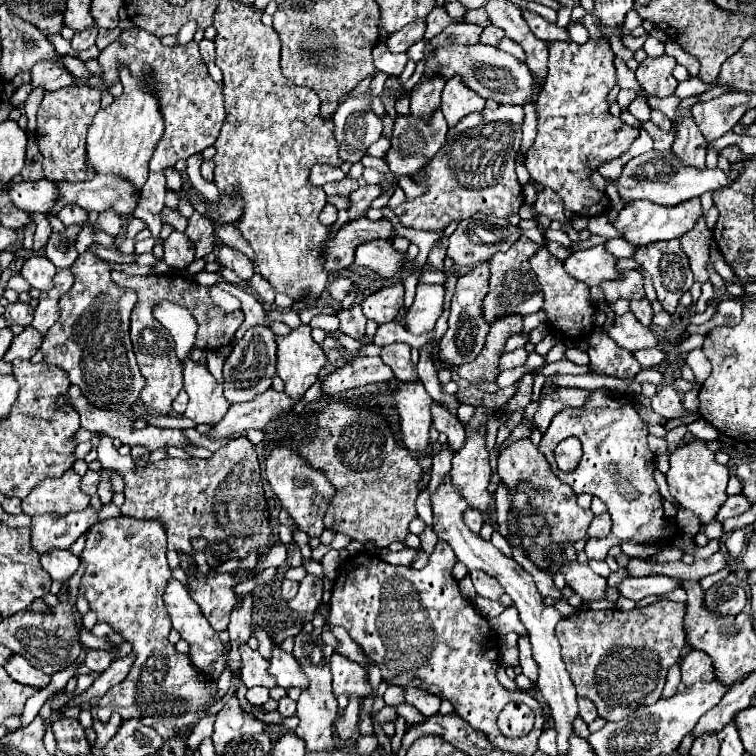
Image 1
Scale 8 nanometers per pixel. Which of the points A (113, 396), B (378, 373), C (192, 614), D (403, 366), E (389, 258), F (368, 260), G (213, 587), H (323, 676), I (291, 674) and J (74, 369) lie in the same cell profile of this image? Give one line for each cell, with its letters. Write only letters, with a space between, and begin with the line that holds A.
A J
B
C
D
E F
G
H
I

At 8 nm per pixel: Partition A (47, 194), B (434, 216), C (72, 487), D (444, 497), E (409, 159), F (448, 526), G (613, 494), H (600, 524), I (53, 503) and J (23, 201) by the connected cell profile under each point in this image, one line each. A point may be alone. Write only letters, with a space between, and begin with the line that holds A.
A J
B
C I
D F
E
G
H

